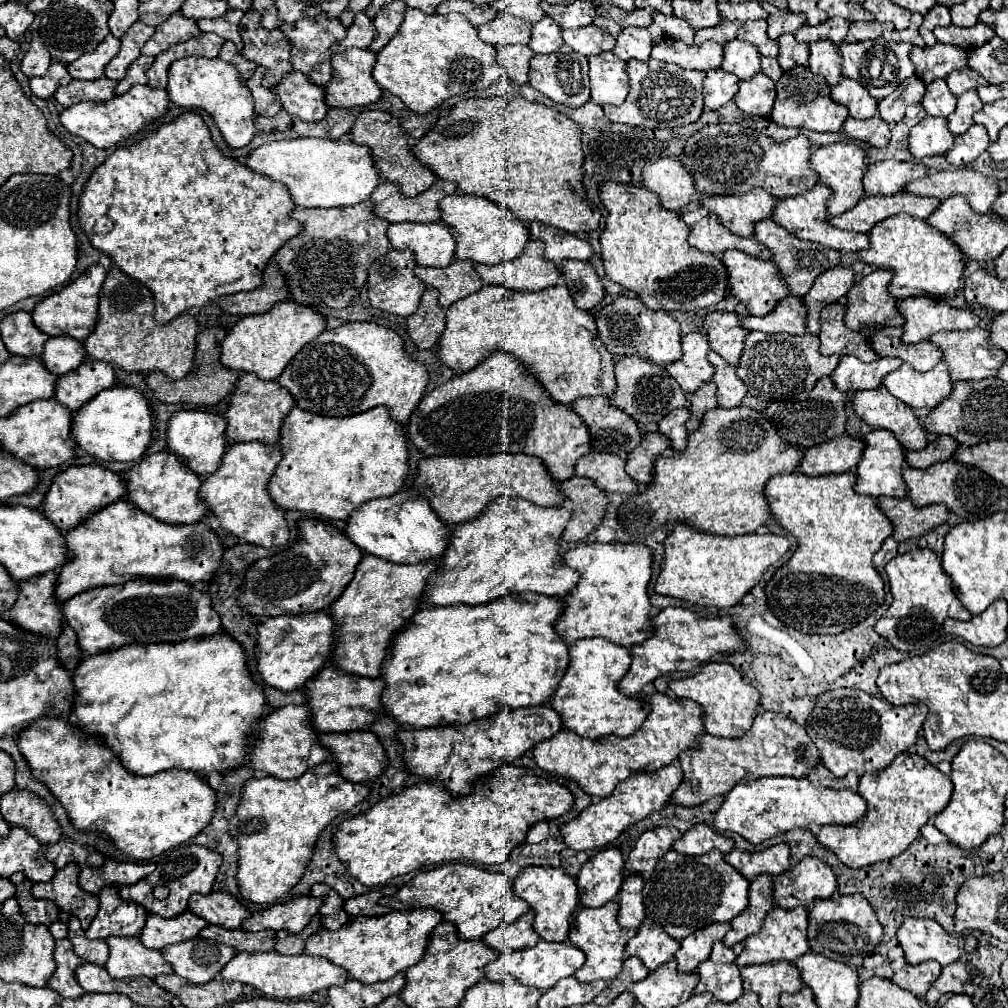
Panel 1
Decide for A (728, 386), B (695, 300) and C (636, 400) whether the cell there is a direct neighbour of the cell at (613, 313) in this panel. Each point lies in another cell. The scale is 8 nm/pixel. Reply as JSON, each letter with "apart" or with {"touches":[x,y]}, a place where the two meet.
{"A":"apart","B":{"touches":[651,308]},"C":{"touches":[642,358]}}

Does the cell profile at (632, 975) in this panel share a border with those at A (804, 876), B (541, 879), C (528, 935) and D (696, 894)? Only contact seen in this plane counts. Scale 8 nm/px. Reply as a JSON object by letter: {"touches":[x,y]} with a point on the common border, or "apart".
{"A":"apart","B":"apart","C":"apart","D":"apart"}

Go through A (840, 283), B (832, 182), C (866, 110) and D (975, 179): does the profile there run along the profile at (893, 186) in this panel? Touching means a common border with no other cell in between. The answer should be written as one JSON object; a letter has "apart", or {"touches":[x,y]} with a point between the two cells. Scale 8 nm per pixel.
{"A":"apart","B":{"touches":[862,181]},"C":"apart","D":{"touches":[915,180]}}

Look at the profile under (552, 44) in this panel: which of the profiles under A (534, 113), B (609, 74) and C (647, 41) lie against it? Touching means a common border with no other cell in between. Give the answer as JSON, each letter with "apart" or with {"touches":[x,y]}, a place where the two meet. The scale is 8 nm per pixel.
{"A":"apart","B":"apart","C":"apart"}

